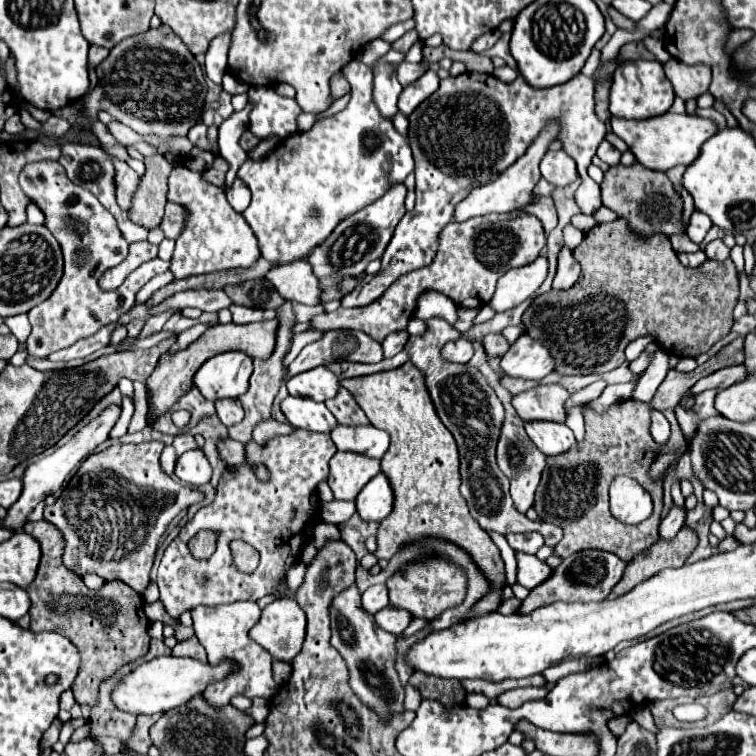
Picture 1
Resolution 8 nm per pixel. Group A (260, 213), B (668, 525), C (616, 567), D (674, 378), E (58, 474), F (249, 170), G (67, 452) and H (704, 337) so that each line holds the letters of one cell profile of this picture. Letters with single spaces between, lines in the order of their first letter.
A F
B
C
D
E G
H

